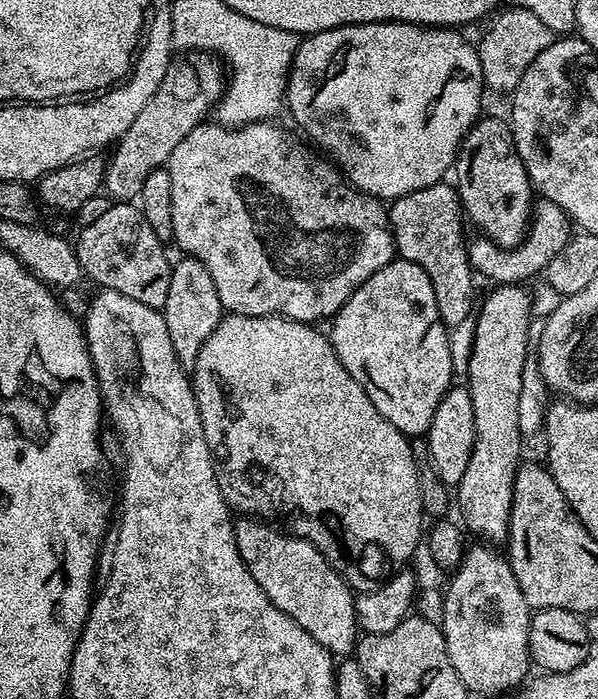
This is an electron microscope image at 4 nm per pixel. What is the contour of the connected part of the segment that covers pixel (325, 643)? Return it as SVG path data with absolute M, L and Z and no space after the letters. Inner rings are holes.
M259 518L237 519L234 527L242 562L246 562L254 582L262 586L266 598L270 598L282 614L294 618L294 622L298 622L298 626L302 626L306 634L310 634L310 638L319 642L333 657L351 657L358 639L356 596L346 581L329 566L328 559L310 541L285 534L279 527Z

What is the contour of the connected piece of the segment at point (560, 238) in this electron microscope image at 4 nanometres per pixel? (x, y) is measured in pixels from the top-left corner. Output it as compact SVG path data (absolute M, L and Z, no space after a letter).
M540 198L535 201L532 209L532 222L528 226L528 232L524 235L524 241L513 248L503 248L487 238L471 241L468 244L468 257L472 263L473 273L485 276L493 280L493 285L519 284L523 285L524 280L532 280L539 277L547 268L550 258L566 246L566 242L574 235L574 225L568 215L554 202Z

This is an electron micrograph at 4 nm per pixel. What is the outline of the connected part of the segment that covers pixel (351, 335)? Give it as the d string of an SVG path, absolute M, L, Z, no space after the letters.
M393 258L386 266L382 266L382 270L374 273L353 294L347 304L343 304L340 307L339 312L331 317L331 324L332 332L330 331L330 339L334 350L338 354L338 358L342 362L342 366L346 366L346 370L350 370L354 382L358 382L358 386L362 386L362 390L366 390L370 402L374 402L374 406L378 406L382 418L386 418L398 431L403 432L409 438L423 437L427 433L430 422L434 418L434 410L438 410L438 402L442 402L442 398L454 384L454 380L452 380L452 344L448 341L450 329L447 324L442 322L442 318L438 314L438 302L434 302L434 286L430 286L430 278L426 278L426 270L422 270L422 266L418 266L409 260Z

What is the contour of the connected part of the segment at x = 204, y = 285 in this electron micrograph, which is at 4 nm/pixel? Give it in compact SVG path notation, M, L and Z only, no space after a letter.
M181 255L172 265L170 274L170 290L166 290L166 302L162 309L166 330L170 333L170 342L174 346L174 354L178 354L178 362L185 366L195 365L198 350L202 350L202 342L210 338L216 327L226 315L226 309L218 298L218 286L214 286L214 278L210 278L210 270L202 266L194 257Z

